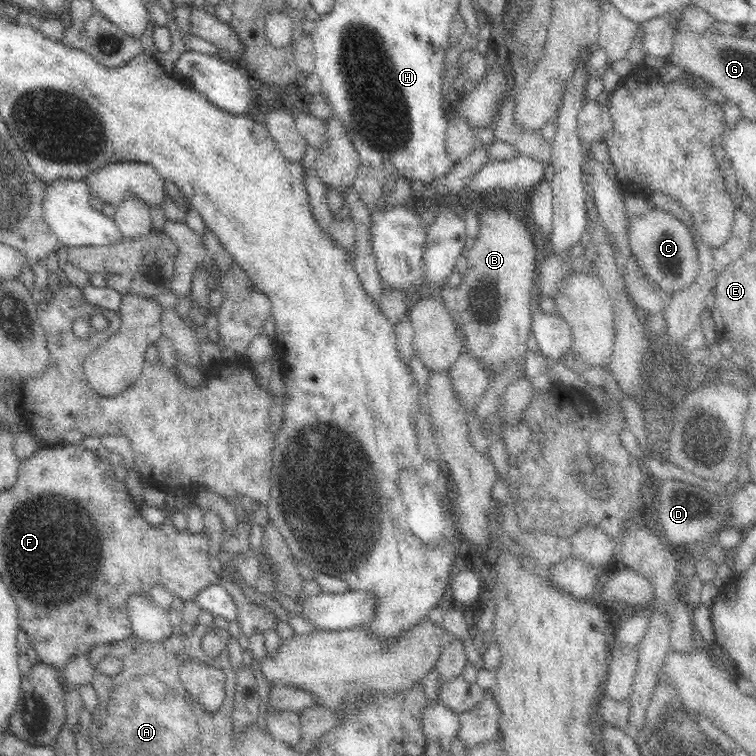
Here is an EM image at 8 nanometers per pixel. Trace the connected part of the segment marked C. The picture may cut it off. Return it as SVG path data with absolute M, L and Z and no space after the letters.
M655 207L646 214L646 216L642 216L642 218L630 218L630 249L634 251L634 259L636 262L633 263L633 267L638 271L642 271L646 276L648 276L650 281L654 281L655 286L660 288L661 293L665 295L677 294L681 290L687 289L697 277L699 271L699 254L697 251L697 246L695 244L696 234L689 226L686 226L679 218L672 216L670 213L665 210L656 209Z

